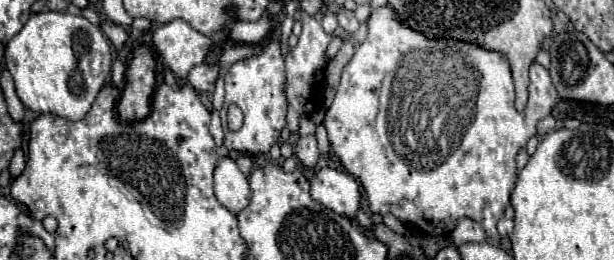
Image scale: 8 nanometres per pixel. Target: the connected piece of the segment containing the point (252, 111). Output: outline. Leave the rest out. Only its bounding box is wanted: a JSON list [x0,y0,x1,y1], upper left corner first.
[221,41,287,153]

